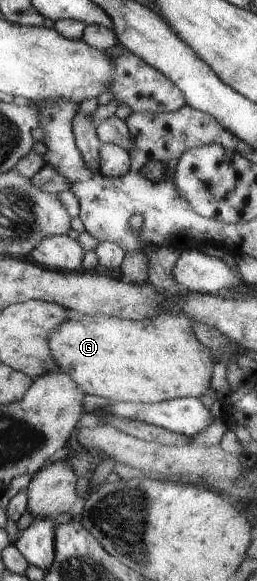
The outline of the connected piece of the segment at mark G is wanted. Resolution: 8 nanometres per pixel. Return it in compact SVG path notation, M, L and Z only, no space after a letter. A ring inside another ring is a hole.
M161 307L161 309L163 312L160 315L155 315L154 319L147 319L146 321L131 321L130 319L119 319L97 314L82 315L76 319L70 318L57 329L51 331L51 334L47 338L51 353L54 355L55 361L58 361L59 367L67 370L67 373L70 373L70 376L76 381L79 388L86 394L95 394L110 401L125 403L157 403L172 399L181 399L182 397L199 399L200 396L205 396L210 388L215 363L210 355L211 350L196 338L193 331L194 324L182 312L168 312L167 307Z

